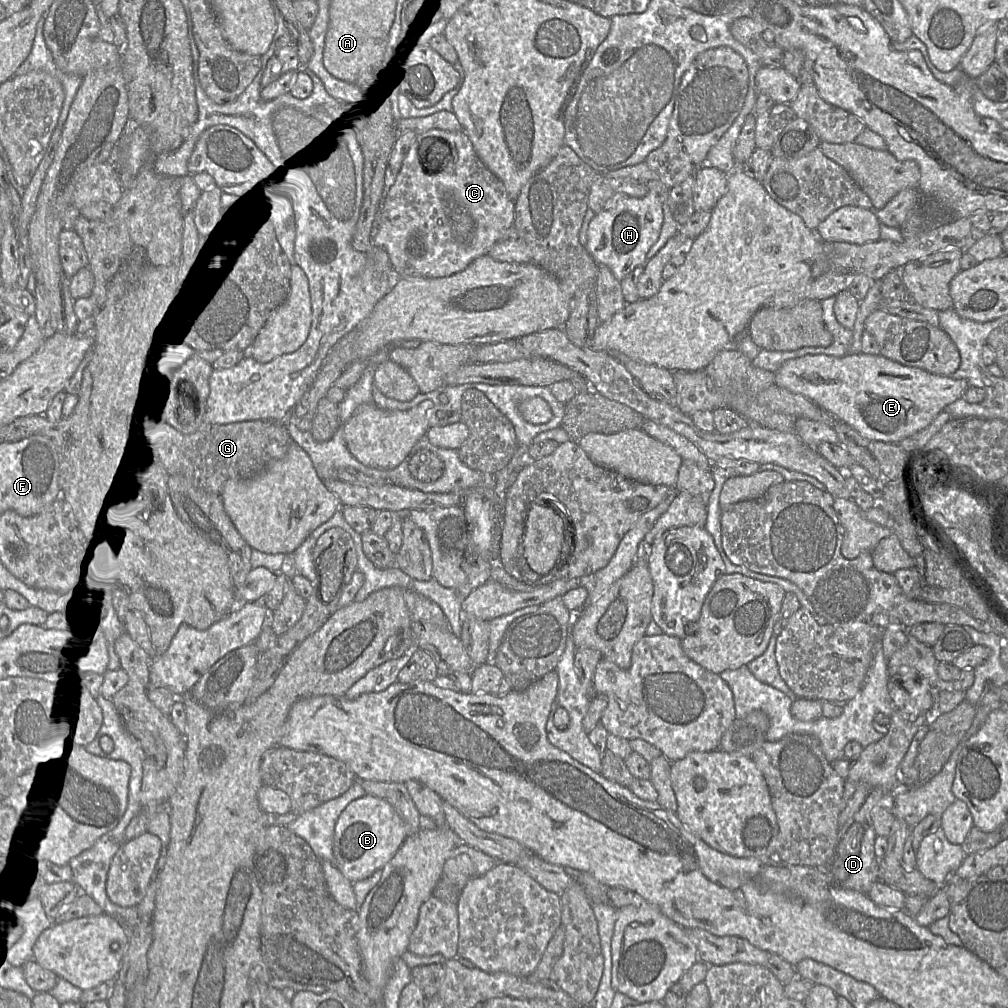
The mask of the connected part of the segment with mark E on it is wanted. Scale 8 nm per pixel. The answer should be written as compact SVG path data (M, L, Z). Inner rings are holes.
M862 352L842 357L816 354L790 359L775 372L775 385L805 396L870 441L896 444L926 428L947 405L964 396L970 387L965 379L933 374L921 368L902 365L880 354Z

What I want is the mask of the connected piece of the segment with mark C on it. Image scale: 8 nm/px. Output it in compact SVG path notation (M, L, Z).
M430 129L417 134L395 182L386 191L372 242L387 252L400 278L446 277L466 269L476 258L487 255L505 232L514 227L514 218L514 201L501 180L479 159L466 133L463 130Z

